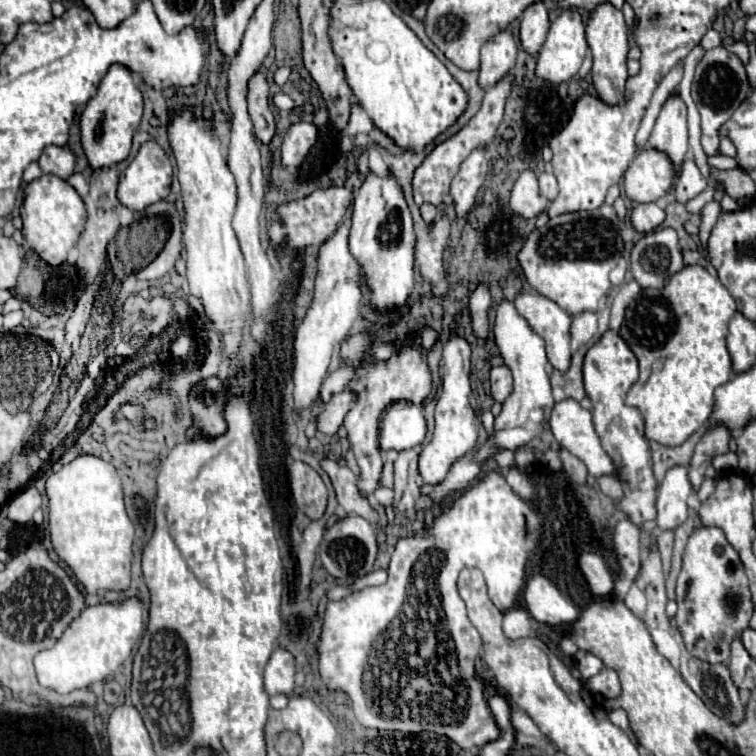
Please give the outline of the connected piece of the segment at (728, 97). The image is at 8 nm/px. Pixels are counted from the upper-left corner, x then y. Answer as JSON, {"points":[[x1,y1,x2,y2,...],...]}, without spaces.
{"points":[[716,46,706,50,704,58,696,66,694,82,692,82,692,98,698,106,698,112,702,116,702,148,708,156,718,156,720,146,720,134,718,130,722,124,736,112,736,108,744,102,744,98,750,94,750,84,746,78,744,64,734,52,728,52,724,46]]}

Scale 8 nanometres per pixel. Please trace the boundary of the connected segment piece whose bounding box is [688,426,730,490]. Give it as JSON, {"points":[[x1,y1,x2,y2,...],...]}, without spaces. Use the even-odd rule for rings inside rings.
{"points":[[714,426,696,444,696,450,694,450,694,456,688,468,688,478,694,490,700,488,704,480,704,472,712,464,714,456,728,452,728,442,730,442,730,432,722,426]]}

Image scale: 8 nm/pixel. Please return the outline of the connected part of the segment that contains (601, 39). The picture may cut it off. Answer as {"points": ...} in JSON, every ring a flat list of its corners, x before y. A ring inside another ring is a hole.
{"points":[[610,2,598,4,592,10,590,20,586,24,586,40,592,50,592,60,594,60,594,64,592,64,594,88,596,88,598,96,602,96,602,100,610,100,610,104,614,104,614,100,618,100,618,96,622,96,622,88,628,78,628,72,626,72,628,28,626,28,622,10,614,8]]}

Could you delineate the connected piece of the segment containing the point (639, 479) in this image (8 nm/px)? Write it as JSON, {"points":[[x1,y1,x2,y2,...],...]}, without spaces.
{"points":[[606,330,604,336,586,352,584,358,584,388,594,404,594,426,608,456,618,464,618,476,624,482,624,498,620,510,638,526,656,518,656,480,652,474,652,460,648,438,644,436,644,420,638,408,626,406,624,398,630,386,638,380,638,360,628,348,618,330]]}

